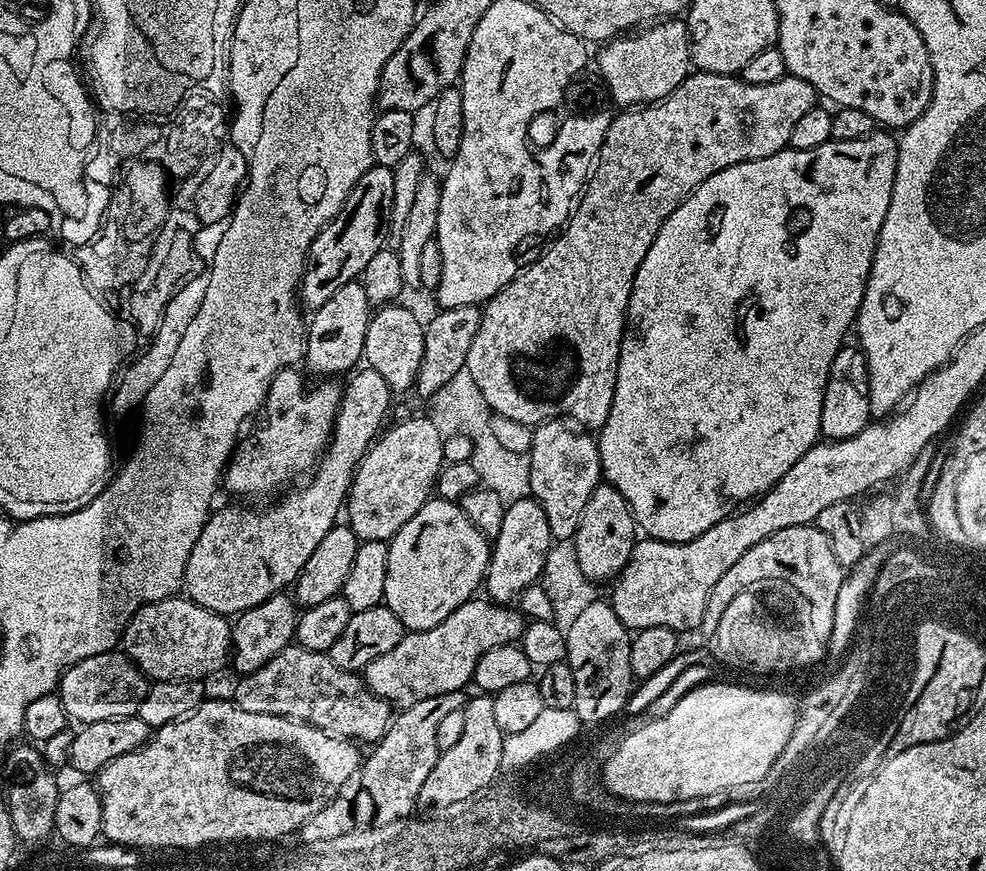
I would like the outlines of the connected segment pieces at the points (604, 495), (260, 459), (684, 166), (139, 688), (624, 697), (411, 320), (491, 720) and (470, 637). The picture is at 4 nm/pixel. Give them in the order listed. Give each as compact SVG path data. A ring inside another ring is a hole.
M601 482L594 490L594 494L590 494L586 510L582 510L582 522L578 522L578 530L574 537L582 574L591 582L615 581L626 566L637 539L638 525L632 519L632 510L628 507L626 498L618 494L614 485Z
M295 367L284 368L273 378L266 408L281 412L257 434L253 444L241 443L224 469L223 487L228 487L236 496L268 496L287 489L295 476L303 477L315 469L332 439L332 427L340 409L341 385L336 385L335 379L324 378L317 383L320 384L317 388L307 392L303 378L296 371Z
M696 70L688 75L665 100L657 100L655 104L646 104L643 107L628 106L617 111L620 113L609 119L606 138L596 156L595 165L591 169L582 189L582 195L576 208L572 211L570 219L563 225L559 235L555 237L557 240L525 272L523 269L499 294L493 296L483 305L481 322L470 345L466 372L472 375L471 383L481 391L482 398L488 408L497 416L505 416L529 426L573 416L577 420L577 422L575 421L577 425L599 430L606 422L606 418L610 414L610 406L614 402L620 343L624 337L628 299L632 293L636 271L638 266L642 266L642 258L646 258L646 250L650 250L654 238L658 238L658 230L662 230L666 218L670 218L670 214L674 214L674 210L678 210L678 206L682 206L684 199L698 186L702 186L702 182L706 182L706 178L710 178L710 174L718 174L718 170L726 170L726 166L734 166L738 162L766 158L770 154L781 152L782 149L787 148L790 133L794 131L794 122L798 122L798 118L802 118L802 114L806 114L806 110L817 107L817 104L818 93L814 90L814 86L810 86L810 82L797 76L785 74L778 82L751 84L741 80L736 74L723 76L722 74Z
M113 650L94 654L63 672L58 685L58 695L67 719L80 720L81 725L117 720L123 716L135 716L146 698L150 680L123 651Z
M607 599L590 601L574 624L566 628L566 663L570 670L574 670L574 687L578 690L575 709L581 725L600 724L625 711L625 704L634 691L631 645L630 630L620 621L618 614L614 614Z
M389 302L383 306L377 307L372 313L370 322L366 326L366 342L364 343L363 363L369 368L378 370L382 378L392 387L393 393L400 394L413 387L416 382L416 375L419 372L420 364L423 362L423 344L424 344L425 325L408 308L403 308L400 302Z
M476 694L476 697L472 696L467 701L463 709L466 714L466 722L462 725L462 738L458 738L458 742L454 742L454 746L450 746L450 750L439 753L437 765L431 770L429 777L426 778L426 782L421 788L419 803L421 805L425 804L428 808L444 808L440 810L448 810L451 809L448 808L451 804L456 804L455 806L463 805L465 802L479 797L485 790L491 789L488 787L491 786L492 779L498 774L501 775L502 746L504 745L506 734L498 726L492 696Z
M491 598L480 599L466 601L430 630L408 632L394 650L382 654L382 658L374 658L362 673L368 689L396 706L467 689L475 677L478 658L494 646L519 641L526 627L525 617L515 607Z

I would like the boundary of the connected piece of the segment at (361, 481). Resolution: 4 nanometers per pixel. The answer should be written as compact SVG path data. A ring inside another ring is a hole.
M416 416L413 420L404 420L392 429L385 431L369 448L358 466L352 480L352 489L346 501L346 523L357 540L392 539L392 536L433 495L436 480L444 467L443 444L445 437L442 428L435 420Z

